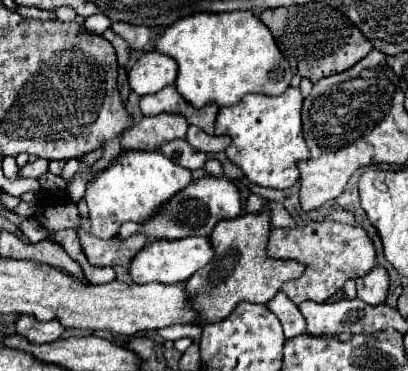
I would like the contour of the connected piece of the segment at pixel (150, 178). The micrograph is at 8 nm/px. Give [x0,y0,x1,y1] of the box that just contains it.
[84,150,192,238]

